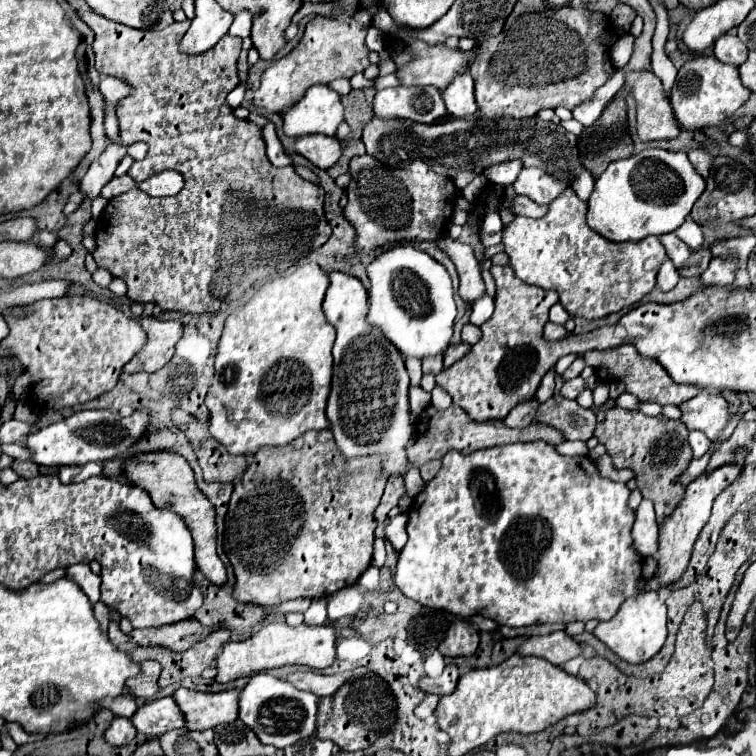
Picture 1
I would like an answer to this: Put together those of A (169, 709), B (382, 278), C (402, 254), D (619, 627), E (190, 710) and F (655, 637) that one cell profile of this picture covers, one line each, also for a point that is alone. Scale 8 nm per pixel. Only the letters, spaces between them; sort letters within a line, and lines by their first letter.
A
B C
D F
E

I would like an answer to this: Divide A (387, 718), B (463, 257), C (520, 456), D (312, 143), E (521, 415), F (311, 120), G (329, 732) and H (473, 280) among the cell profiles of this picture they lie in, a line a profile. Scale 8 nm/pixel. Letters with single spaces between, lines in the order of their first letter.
A G
B H
C
D
E
F

